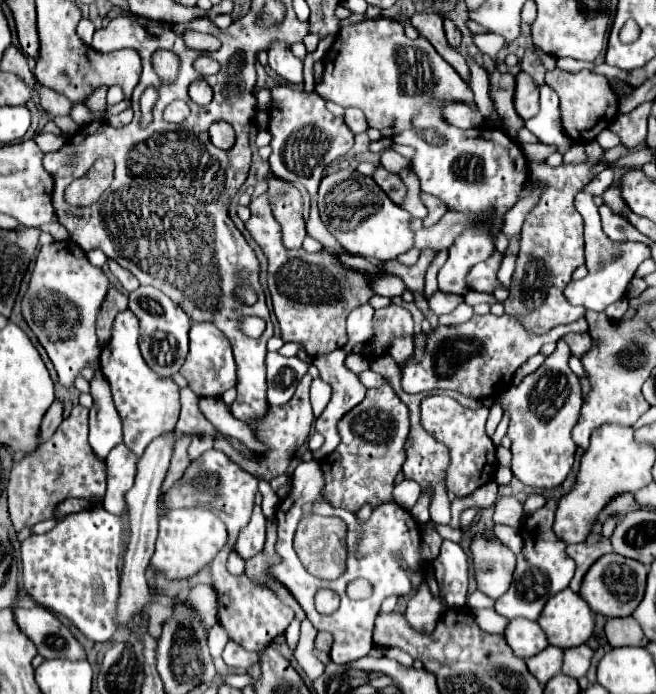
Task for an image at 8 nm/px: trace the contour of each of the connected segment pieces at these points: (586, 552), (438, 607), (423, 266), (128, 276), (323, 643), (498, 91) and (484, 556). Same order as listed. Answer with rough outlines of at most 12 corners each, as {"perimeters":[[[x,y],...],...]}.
{"perimeters":[[[589,534],[585,542],[567,548],[577,562],[569,588],[577,594],[585,572],[603,554],[613,552],[601,534]],[[423,582],[405,616],[413,628],[434,630],[447,603]],[[421,250],[417,264],[397,260],[383,264],[383,272],[399,276],[409,290],[425,290],[425,274],[437,250]],[[109,260],[107,266],[127,292],[139,288],[131,272]],[[318,632],[315,648],[329,652],[333,636],[327,632]],[[491,70],[491,96],[505,132],[515,138],[523,118],[515,114],[515,76]],[[473,540],[477,588],[497,600],[513,582],[515,554]]]}

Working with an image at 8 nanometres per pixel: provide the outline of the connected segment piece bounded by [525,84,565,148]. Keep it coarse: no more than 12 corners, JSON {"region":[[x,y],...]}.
{"region":[[539,86],[539,114],[525,126],[543,142],[565,148],[559,98]]}

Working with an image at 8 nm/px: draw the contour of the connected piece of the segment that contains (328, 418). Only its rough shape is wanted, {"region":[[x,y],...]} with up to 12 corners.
{"region":[[343,348],[313,360],[333,396],[315,420],[325,444],[315,460],[339,444],[337,422],[363,402],[367,388],[345,366]]}

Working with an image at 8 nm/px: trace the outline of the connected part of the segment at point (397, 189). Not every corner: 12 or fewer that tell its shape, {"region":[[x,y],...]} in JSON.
{"region":[[383,166],[375,168],[373,180],[395,204],[407,196],[407,186]]}

